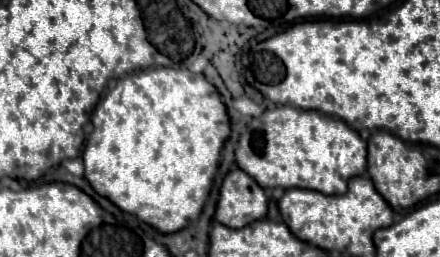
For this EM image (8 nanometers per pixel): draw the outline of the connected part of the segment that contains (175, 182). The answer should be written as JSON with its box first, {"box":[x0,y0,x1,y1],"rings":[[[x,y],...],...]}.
{"box":[82,68,230,234],"rings":[[[154,68],[142,74],[132,74],[120,78],[94,108],[92,132],[82,150],[84,178],[100,196],[112,200],[120,210],[136,214],[142,222],[162,234],[174,234],[202,212],[212,178],[218,170],[220,150],[228,136],[230,122],[226,108],[218,90],[202,74],[196,76],[190,70],[174,68]]]}

